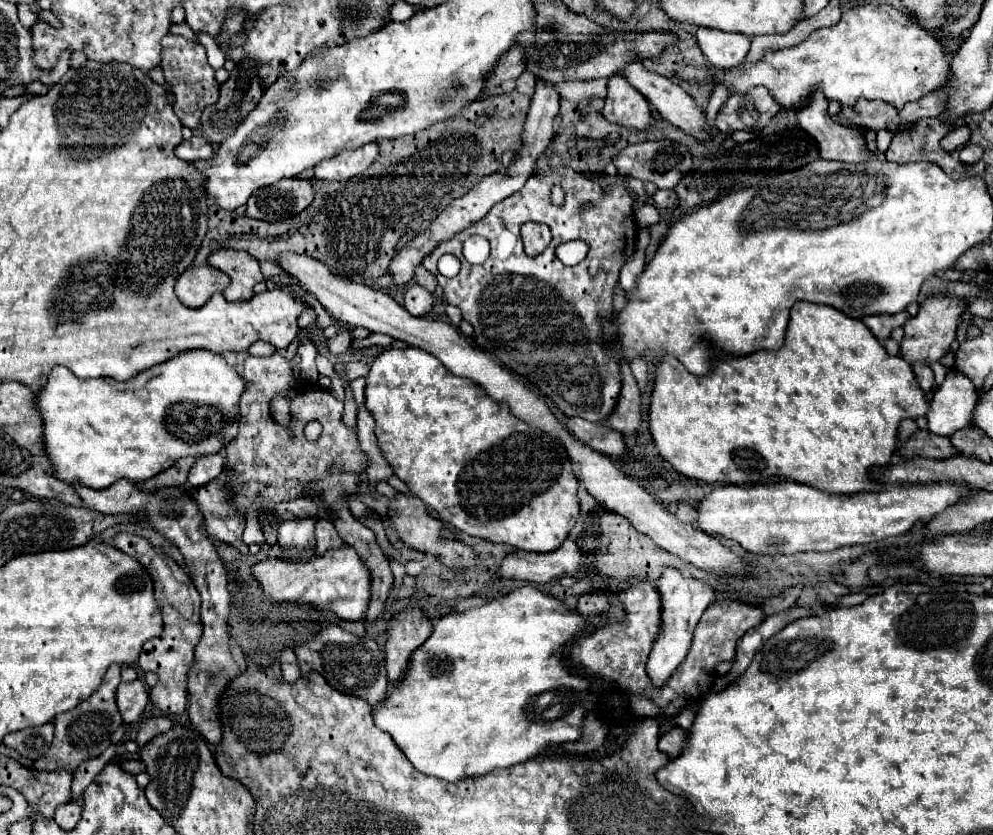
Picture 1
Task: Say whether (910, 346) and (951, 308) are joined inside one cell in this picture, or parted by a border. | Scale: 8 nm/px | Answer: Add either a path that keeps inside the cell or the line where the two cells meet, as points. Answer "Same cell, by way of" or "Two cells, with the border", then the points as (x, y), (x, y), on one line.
Same cell, by way of (925, 343)

